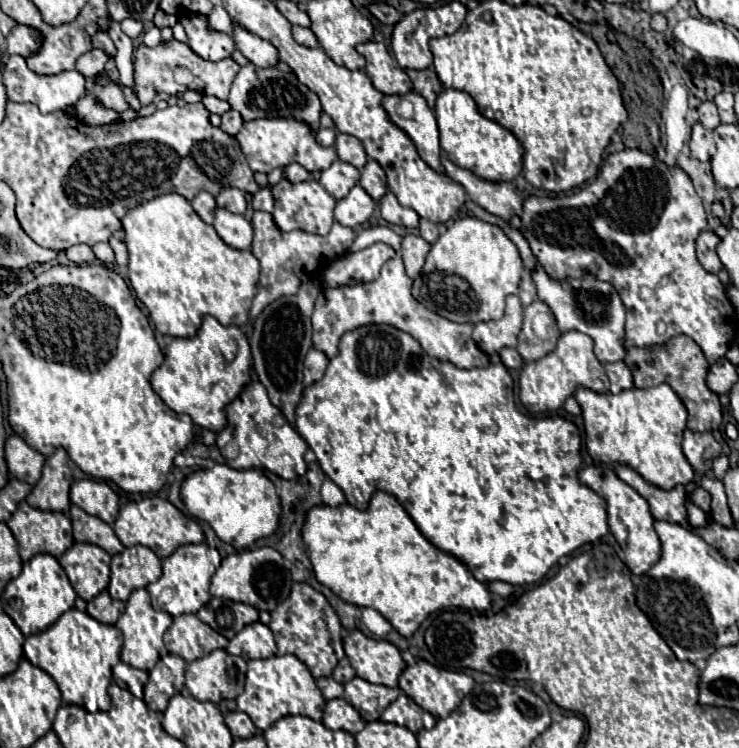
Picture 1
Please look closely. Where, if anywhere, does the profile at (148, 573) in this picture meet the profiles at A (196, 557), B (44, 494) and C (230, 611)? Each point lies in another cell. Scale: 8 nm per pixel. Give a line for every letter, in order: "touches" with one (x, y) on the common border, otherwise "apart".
A: touches (159, 577)
B: apart
C: apart

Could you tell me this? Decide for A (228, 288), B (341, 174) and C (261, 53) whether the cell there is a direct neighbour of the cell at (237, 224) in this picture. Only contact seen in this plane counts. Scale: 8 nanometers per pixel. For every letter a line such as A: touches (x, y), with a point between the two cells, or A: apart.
A: touches (225, 242)
B: apart
C: apart

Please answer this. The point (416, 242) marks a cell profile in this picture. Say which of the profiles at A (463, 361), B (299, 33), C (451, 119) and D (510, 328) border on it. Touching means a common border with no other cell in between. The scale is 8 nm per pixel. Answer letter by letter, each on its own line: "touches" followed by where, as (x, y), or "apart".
A: touches (405, 267)
B: apart
C: apart
D: apart

